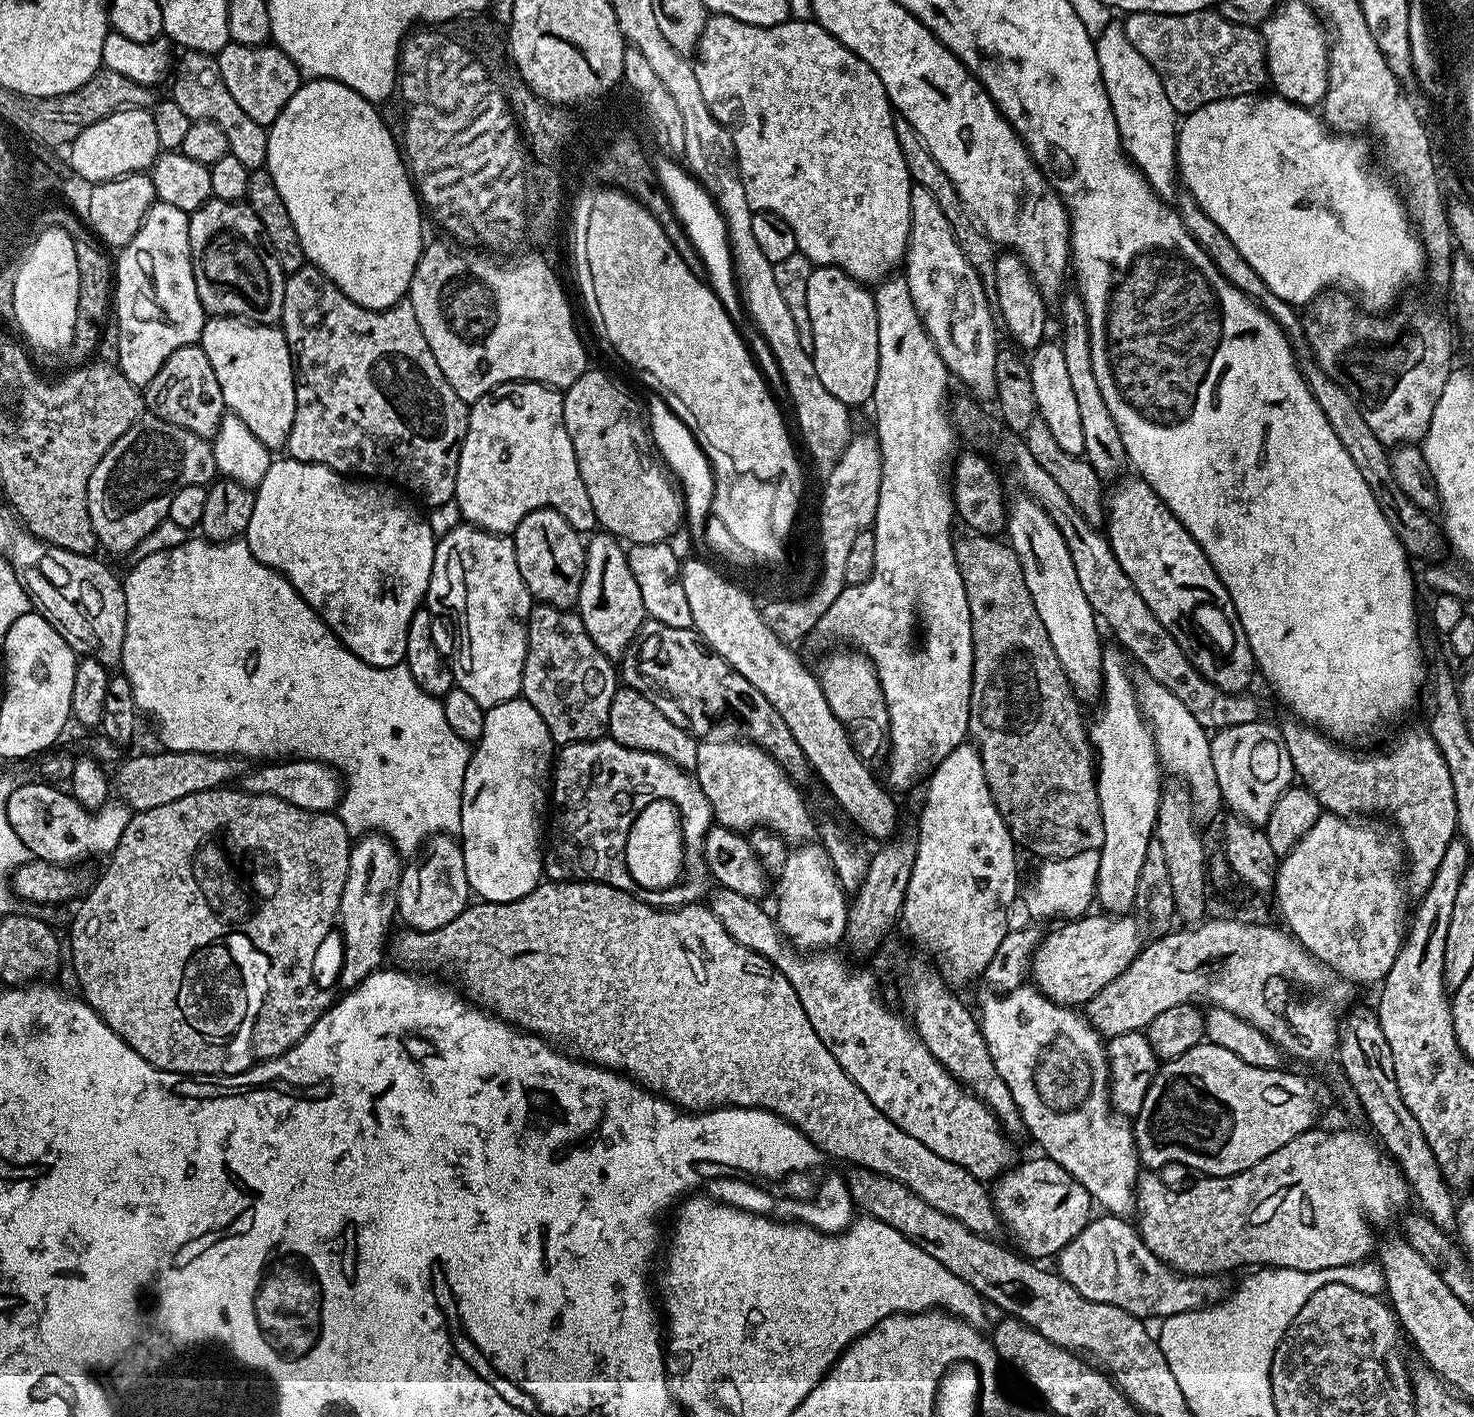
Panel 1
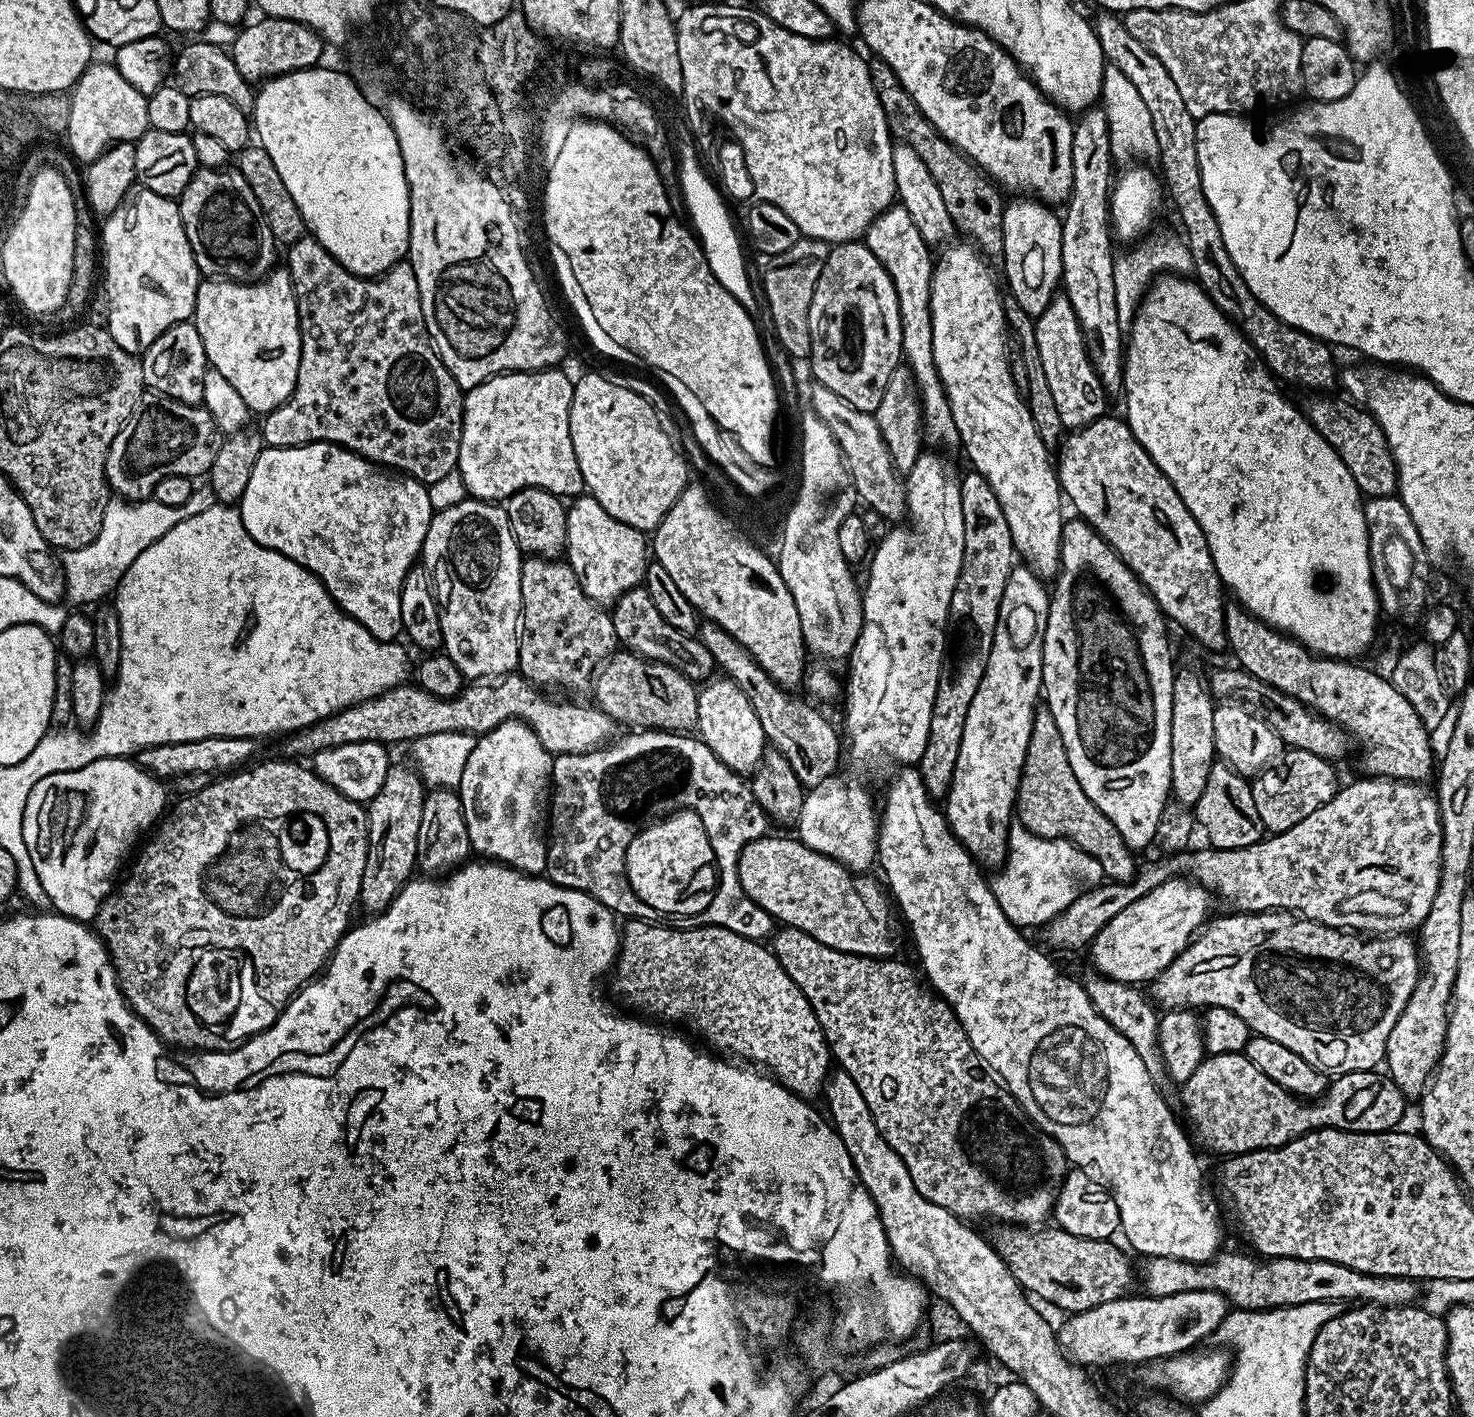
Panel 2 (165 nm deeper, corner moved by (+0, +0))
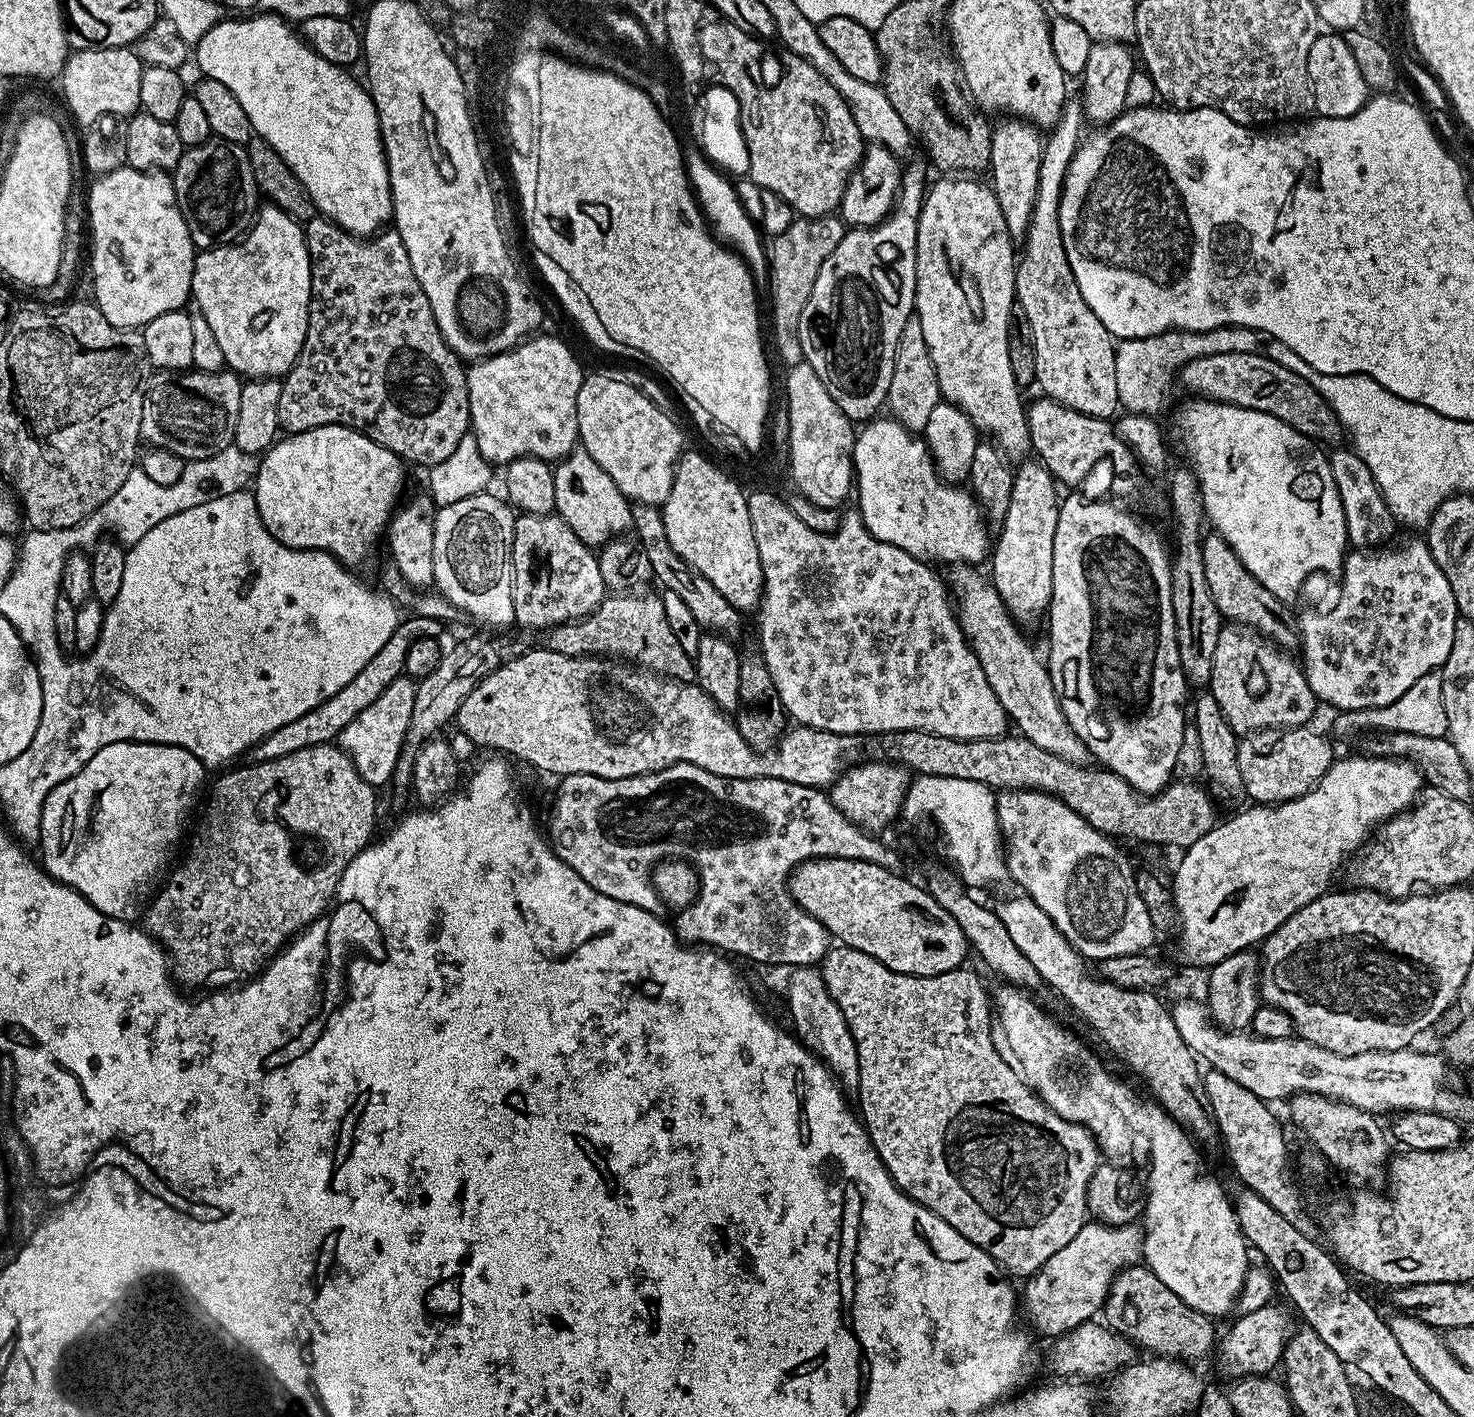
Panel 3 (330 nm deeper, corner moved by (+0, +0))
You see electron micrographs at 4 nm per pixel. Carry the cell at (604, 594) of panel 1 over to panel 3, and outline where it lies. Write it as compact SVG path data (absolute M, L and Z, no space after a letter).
M573 450L555 465L554 502L555 515L561 516L581 542L593 550L613 538L623 537L632 526L632 504L622 490L614 486L614 478L610 478L610 474L606 474L606 470L583 450Z

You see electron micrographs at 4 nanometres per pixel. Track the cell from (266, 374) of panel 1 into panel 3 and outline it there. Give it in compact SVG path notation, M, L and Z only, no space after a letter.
M268 202L257 211L256 221L251 228L240 237L234 244L220 244L216 248L206 248L196 253L194 262L194 274L192 275L192 295L191 299L196 300L195 311L210 325L210 331L214 333L214 339L222 349L224 363L231 371L244 378L280 378L283 377L294 366L298 354L304 345L306 338L306 326L308 325L308 307L312 297L312 259L306 246L306 238L301 221L290 218L282 209L275 204Z

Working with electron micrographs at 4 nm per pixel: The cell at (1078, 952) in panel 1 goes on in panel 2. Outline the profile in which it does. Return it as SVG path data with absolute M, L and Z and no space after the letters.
M1184 878L1154 886L1150 894L1138 898L1138 902L1130 902L1126 910L1114 914L1114 918L1098 930L1090 945L1092 964L1096 967L1093 969L1101 976L1133 986L1143 985L1143 980L1155 980L1205 927L1209 919L1208 900L1210 893L1206 889Z

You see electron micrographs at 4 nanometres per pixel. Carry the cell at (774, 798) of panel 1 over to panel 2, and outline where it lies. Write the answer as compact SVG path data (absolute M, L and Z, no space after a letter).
M712 678L697 691L698 722L695 731L699 739L704 741L716 757L730 770L741 774L751 774L758 766L766 747L762 722L758 722L758 714L754 714L754 706L738 690L734 681L727 678Z

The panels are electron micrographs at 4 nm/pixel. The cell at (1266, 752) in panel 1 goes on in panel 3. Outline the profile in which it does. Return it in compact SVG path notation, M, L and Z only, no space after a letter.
M1243 626L1221 627L1210 691L1237 734L1298 728L1307 725L1315 714L1318 701L1314 690L1306 682L1303 667L1288 655L1259 632Z

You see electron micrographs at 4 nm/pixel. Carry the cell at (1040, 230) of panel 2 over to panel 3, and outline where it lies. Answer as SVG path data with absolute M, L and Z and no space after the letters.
M1004 118L1001 121L992 130L990 187L998 198L998 206L1002 206L1002 214L1006 218L1010 234L1013 238L1024 238L1028 235L1034 210L1034 194L1038 194L1038 166L1044 146L1036 125L1019 118Z

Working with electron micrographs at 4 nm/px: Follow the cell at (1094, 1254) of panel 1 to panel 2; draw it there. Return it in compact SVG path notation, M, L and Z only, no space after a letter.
M1221 1250L1217 1252L1211 1260L1205 1262L1205 1264L1195 1264L1194 1262L1186 1262L1185 1260L1179 1260L1178 1258L1158 1258L1157 1256L1149 1256L1143 1261L1144 1265L1142 1265L1141 1268L1139 1265L1138 1280L1139 1283L1140 1280L1144 1283L1143 1291L1150 1296L1169 1296L1170 1294L1182 1294L1183 1292L1189 1292L1190 1290L1206 1290L1207 1292L1222 1294L1228 1299L1228 1303L1233 1309L1243 1310L1245 1312L1258 1312L1269 1308L1289 1308L1290 1306L1298 1306L1299 1304L1305 1304L1306 1302L1326 1302L1327 1300L1338 1300L1341 1302L1352 1300L1348 1302L1359 1302L1361 1305L1375 1304L1377 1308L1402 1308L1415 1305L1418 1300L1417 1283L1413 1280L1407 1280L1404 1276L1371 1276L1365 1272L1354 1270L1350 1266L1342 1266L1338 1262L1326 1262L1325 1260L1303 1260L1302 1258L1286 1258L1285 1256L1257 1258L1252 1254L1247 1255L1248 1256L1243 1256L1240 1252L1227 1252L1227 1250Z

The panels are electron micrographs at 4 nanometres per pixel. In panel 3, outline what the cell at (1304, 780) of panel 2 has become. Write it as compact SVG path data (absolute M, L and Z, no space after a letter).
M1311 727L1285 728L1283 730L1261 730L1250 732L1239 737L1238 746L1238 770L1242 773L1242 786L1244 796L1249 801L1260 806L1269 804L1281 804L1287 800L1298 798L1312 790L1312 787L1323 778L1330 766L1334 763L1332 748L1324 736L1311 732Z

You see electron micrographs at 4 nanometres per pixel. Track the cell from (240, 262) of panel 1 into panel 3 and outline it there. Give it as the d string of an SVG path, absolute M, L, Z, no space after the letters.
M213 138L193 148L185 148L178 166L171 173L172 185L182 218L190 230L190 238L197 249L216 248L220 244L234 244L256 221L256 214L262 204L262 193L256 186L254 170L250 170L248 149L243 144Z

